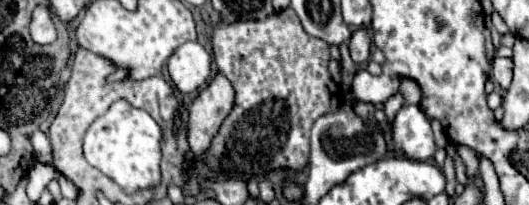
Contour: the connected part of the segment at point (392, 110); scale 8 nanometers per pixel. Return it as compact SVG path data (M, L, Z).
M401 91L393 93L393 95L387 99L387 103L385 103L385 113L387 113L387 119L389 119L389 123L393 121L395 113L399 111L399 107L401 107L403 103L405 103L405 97L403 97L403 93L401 93Z

